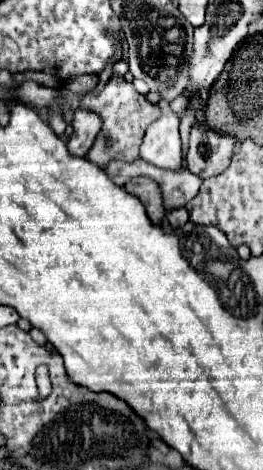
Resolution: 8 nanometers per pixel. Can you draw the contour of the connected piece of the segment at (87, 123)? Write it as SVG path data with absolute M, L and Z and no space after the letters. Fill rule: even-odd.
M78 108L74 114L74 134L68 140L68 150L72 156L84 158L94 144L96 134L100 132L100 118L94 112Z

